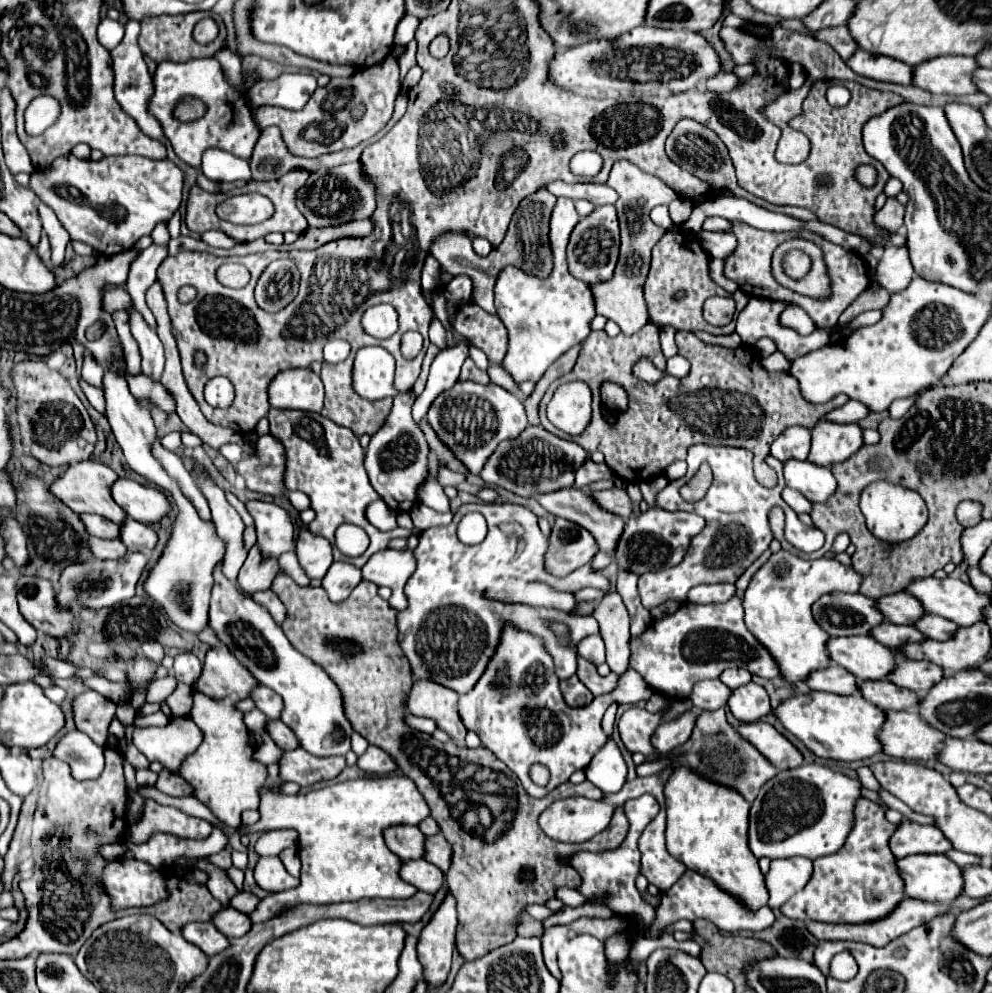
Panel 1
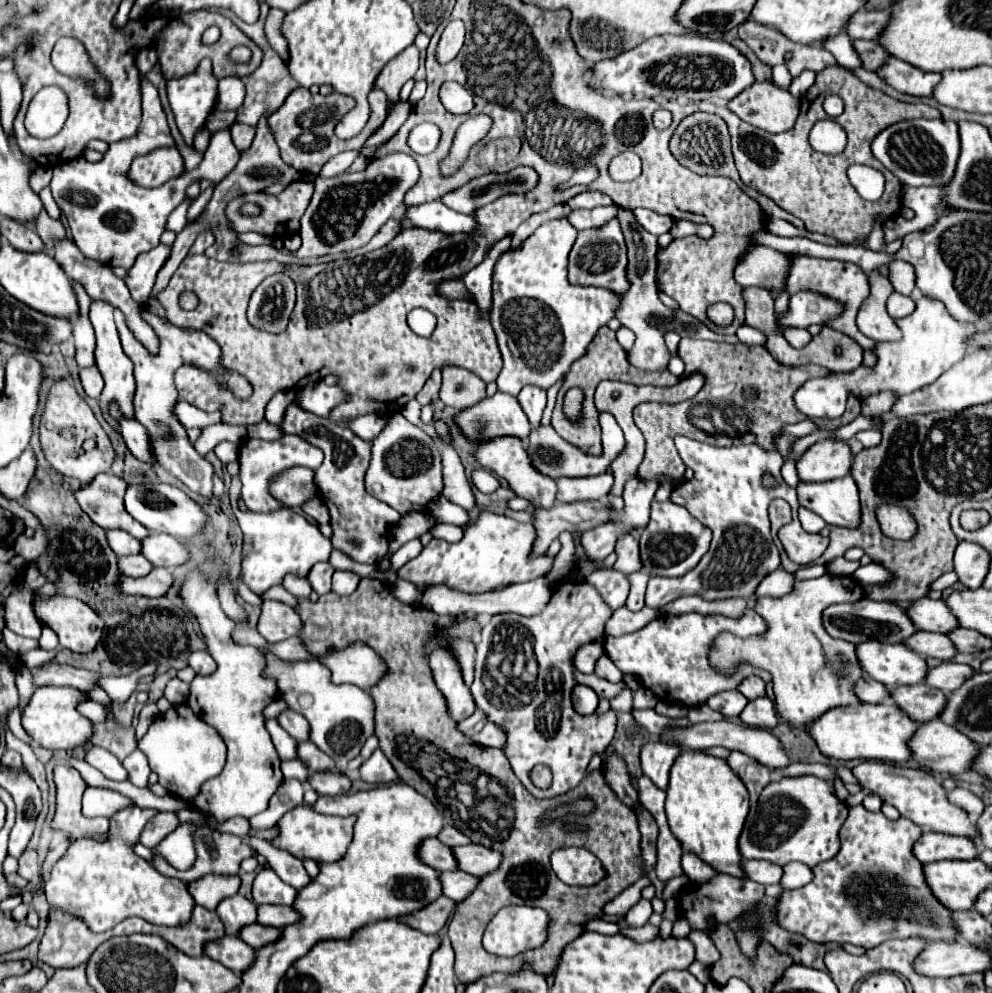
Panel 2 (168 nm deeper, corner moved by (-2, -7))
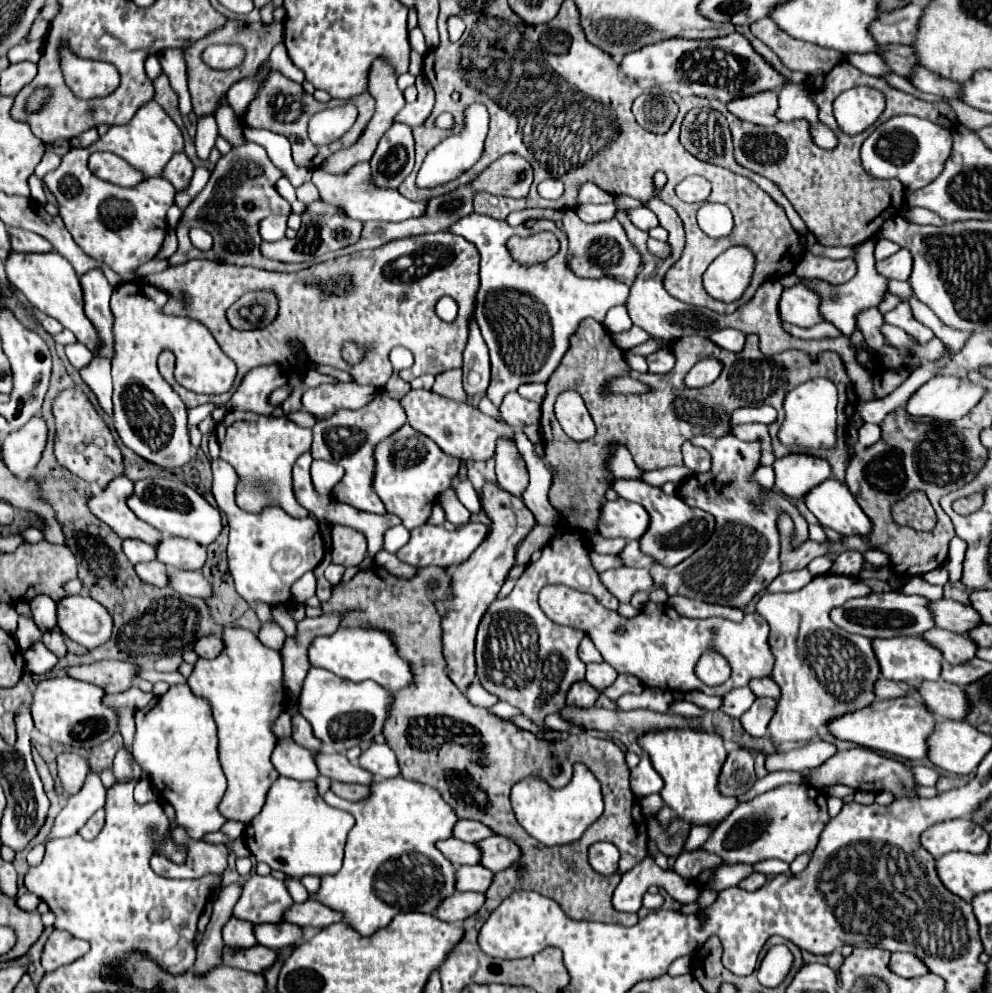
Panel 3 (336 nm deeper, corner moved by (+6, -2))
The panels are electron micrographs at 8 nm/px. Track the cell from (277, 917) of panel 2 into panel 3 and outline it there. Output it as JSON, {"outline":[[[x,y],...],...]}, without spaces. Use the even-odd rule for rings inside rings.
{"outline":[[[309,899],[309,901],[301,903],[301,905],[293,903],[291,909],[285,911],[285,921],[301,925],[301,927],[309,925],[309,927],[323,929],[323,927],[327,927],[331,923],[337,923],[341,919],[343,919],[343,913],[329,909],[327,905],[323,905],[317,899]]]}

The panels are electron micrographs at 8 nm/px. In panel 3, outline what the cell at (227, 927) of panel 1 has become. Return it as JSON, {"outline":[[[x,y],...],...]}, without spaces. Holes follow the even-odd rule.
{"outline":[[[283,921],[281,925],[259,925],[259,927],[255,927],[255,933],[257,933],[257,941],[261,945],[277,949],[277,951],[297,945],[303,937],[303,929],[299,925],[293,925],[287,921]]]}

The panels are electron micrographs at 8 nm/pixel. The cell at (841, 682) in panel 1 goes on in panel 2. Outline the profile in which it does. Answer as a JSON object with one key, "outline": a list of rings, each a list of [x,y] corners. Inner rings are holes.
{"outline":[[[859,678],[855,682],[853,692],[861,702],[869,702],[869,704],[879,704],[889,698],[887,688],[881,686],[881,682],[873,682],[871,678]]]}

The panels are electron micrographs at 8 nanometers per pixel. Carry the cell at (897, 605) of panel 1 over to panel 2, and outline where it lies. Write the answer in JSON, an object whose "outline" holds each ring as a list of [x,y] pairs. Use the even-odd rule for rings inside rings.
{"outline":[[[921,598],[913,602],[905,612],[917,630],[927,630],[927,632],[947,630],[949,632],[957,628],[957,620],[949,614],[949,608],[943,604],[943,600]]]}

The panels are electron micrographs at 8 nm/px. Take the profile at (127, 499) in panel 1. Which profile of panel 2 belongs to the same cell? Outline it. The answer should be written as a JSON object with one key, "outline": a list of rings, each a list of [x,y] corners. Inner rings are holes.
{"outline":[[[159,482],[129,486],[125,492],[125,508],[147,530],[163,532],[177,540],[185,540],[185,538],[191,538],[193,534],[197,534],[203,528],[205,518],[207,518],[205,512],[185,492],[181,492],[175,486],[159,484]]]}

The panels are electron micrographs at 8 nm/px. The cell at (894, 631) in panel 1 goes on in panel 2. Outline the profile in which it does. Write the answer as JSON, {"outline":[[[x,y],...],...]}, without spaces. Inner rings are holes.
{"outline":[[[915,632],[911,638],[905,638],[903,644],[921,656],[933,656],[939,660],[951,660],[957,652],[953,642],[949,642],[945,634],[933,632]]]}

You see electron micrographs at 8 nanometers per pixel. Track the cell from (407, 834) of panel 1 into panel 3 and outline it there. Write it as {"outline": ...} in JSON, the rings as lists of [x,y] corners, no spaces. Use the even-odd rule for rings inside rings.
{"outline":[[[445,839],[439,841],[437,847],[453,861],[453,865],[479,865],[481,863],[481,849],[473,843],[465,843],[459,839]]]}

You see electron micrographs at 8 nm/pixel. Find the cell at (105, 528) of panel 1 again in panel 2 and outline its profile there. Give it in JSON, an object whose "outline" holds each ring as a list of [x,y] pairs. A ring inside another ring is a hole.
{"outline":[[[107,530],[107,542],[117,556],[141,552],[141,542],[131,534],[125,534],[123,530]]]}

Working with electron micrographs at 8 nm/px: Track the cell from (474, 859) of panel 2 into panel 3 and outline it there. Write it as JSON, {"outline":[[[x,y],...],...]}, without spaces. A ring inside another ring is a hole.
{"outline":[[[493,835],[489,839],[483,839],[477,845],[481,845],[481,851],[483,851],[481,865],[485,865],[487,869],[491,869],[495,873],[511,867],[521,857],[519,845],[507,837],[501,837],[501,835]]]}

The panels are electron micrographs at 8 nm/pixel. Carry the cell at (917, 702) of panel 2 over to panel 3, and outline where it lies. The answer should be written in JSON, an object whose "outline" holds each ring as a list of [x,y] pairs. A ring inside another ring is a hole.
{"outline":[[[925,681],[917,687],[917,691],[923,695],[925,703],[937,717],[949,717],[949,719],[965,719],[971,711],[969,697],[961,685],[949,683],[949,681]]]}

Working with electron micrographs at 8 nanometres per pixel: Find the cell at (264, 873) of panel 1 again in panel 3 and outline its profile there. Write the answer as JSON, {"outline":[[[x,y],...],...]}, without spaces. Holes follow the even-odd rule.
{"outline":[[[253,875],[243,885],[243,895],[237,901],[233,915],[253,925],[281,923],[283,913],[293,905],[293,899],[283,881],[267,875]]]}

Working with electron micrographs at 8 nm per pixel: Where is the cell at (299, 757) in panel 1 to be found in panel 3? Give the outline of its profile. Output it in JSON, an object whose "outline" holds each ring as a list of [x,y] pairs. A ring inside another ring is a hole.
{"outline":[[[333,781],[331,785],[333,793],[347,799],[347,801],[363,801],[371,795],[371,787],[367,785],[353,785],[353,783],[339,783],[339,781]]]}

